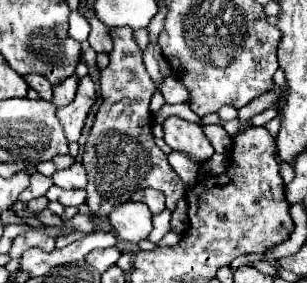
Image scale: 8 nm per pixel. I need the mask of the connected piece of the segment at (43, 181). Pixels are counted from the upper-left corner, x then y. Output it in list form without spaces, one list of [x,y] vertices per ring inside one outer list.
[[[34,172],[32,176],[30,176],[30,186],[26,188],[26,190],[22,190],[22,194],[20,194],[20,202],[30,202],[30,200],[34,200],[34,198],[40,198],[40,196],[44,196],[46,192],[48,192],[48,188],[52,186],[54,182],[52,182],[52,178],[46,178],[46,176],[42,176],[42,174],[38,174],[38,172]]]

